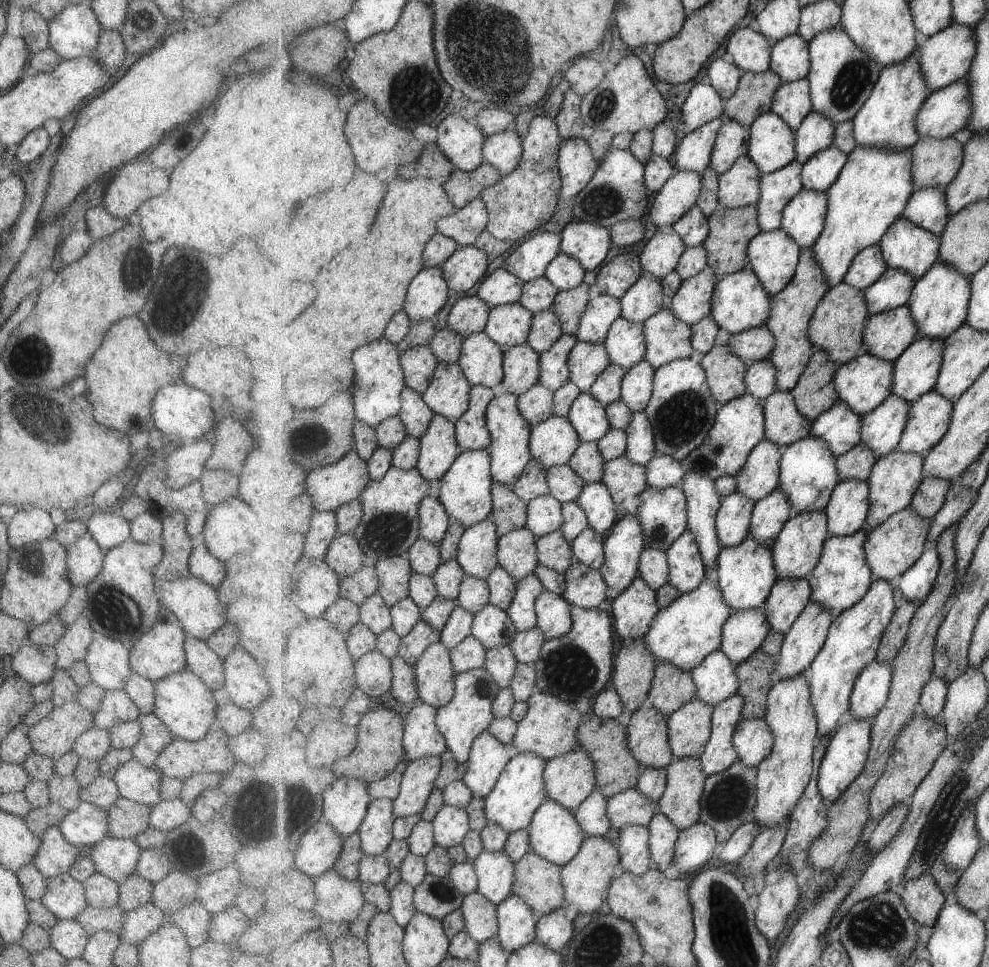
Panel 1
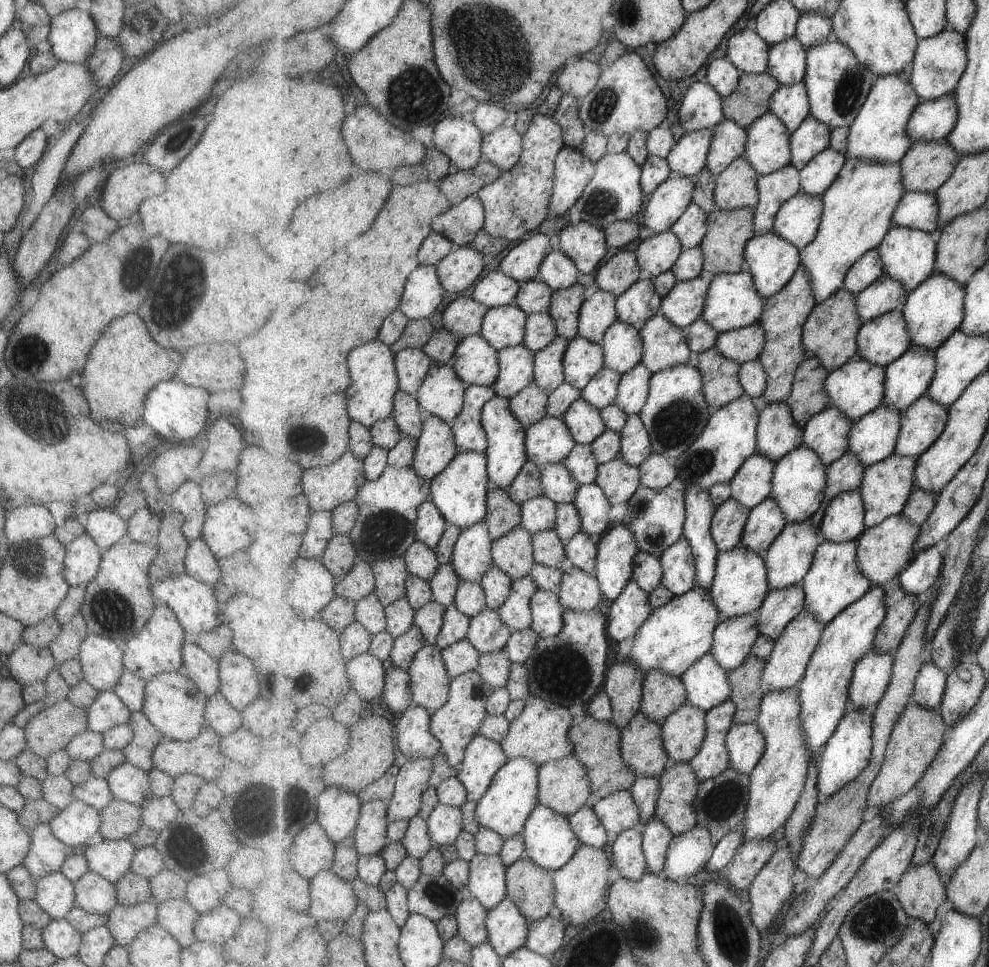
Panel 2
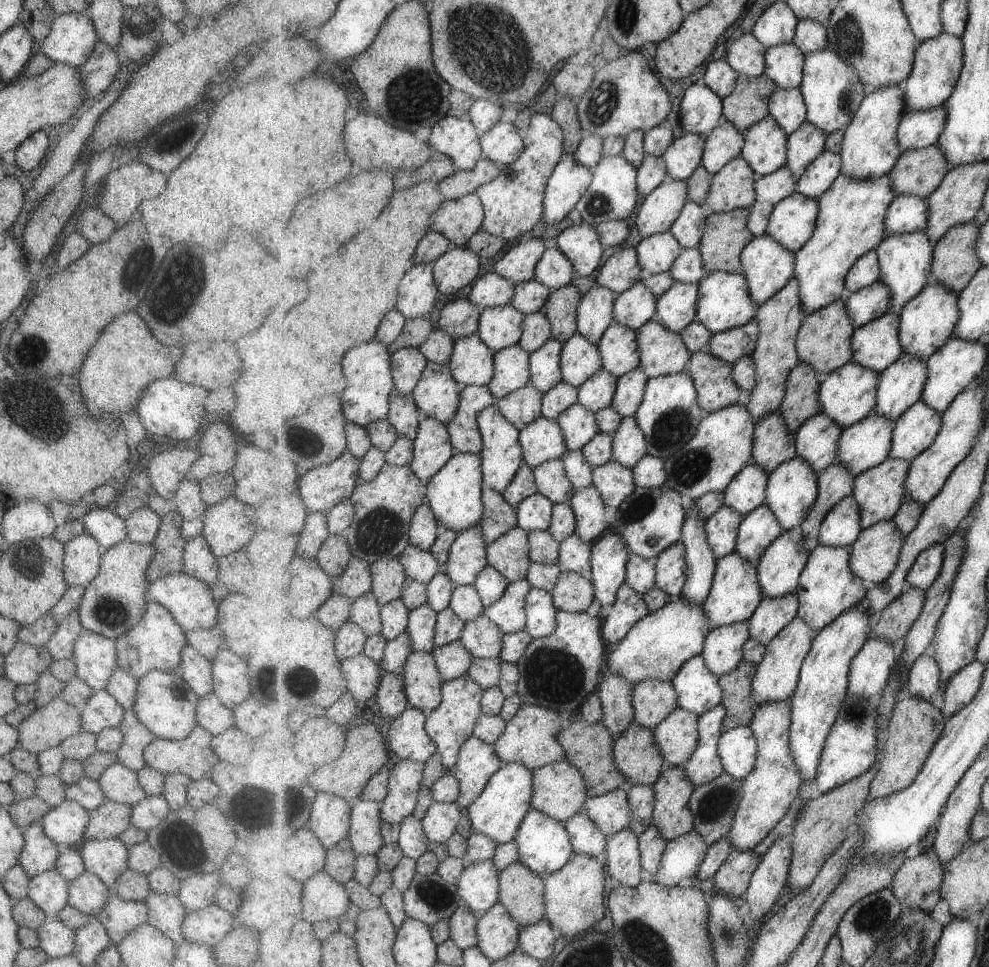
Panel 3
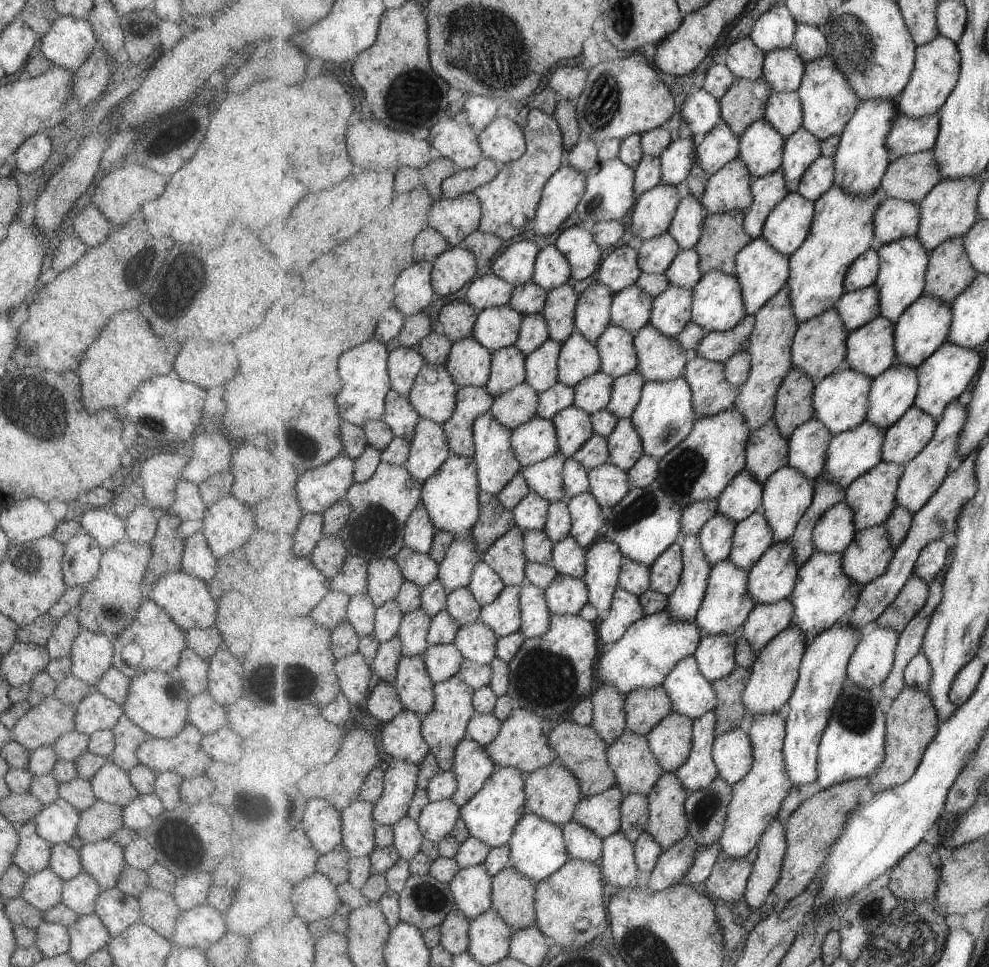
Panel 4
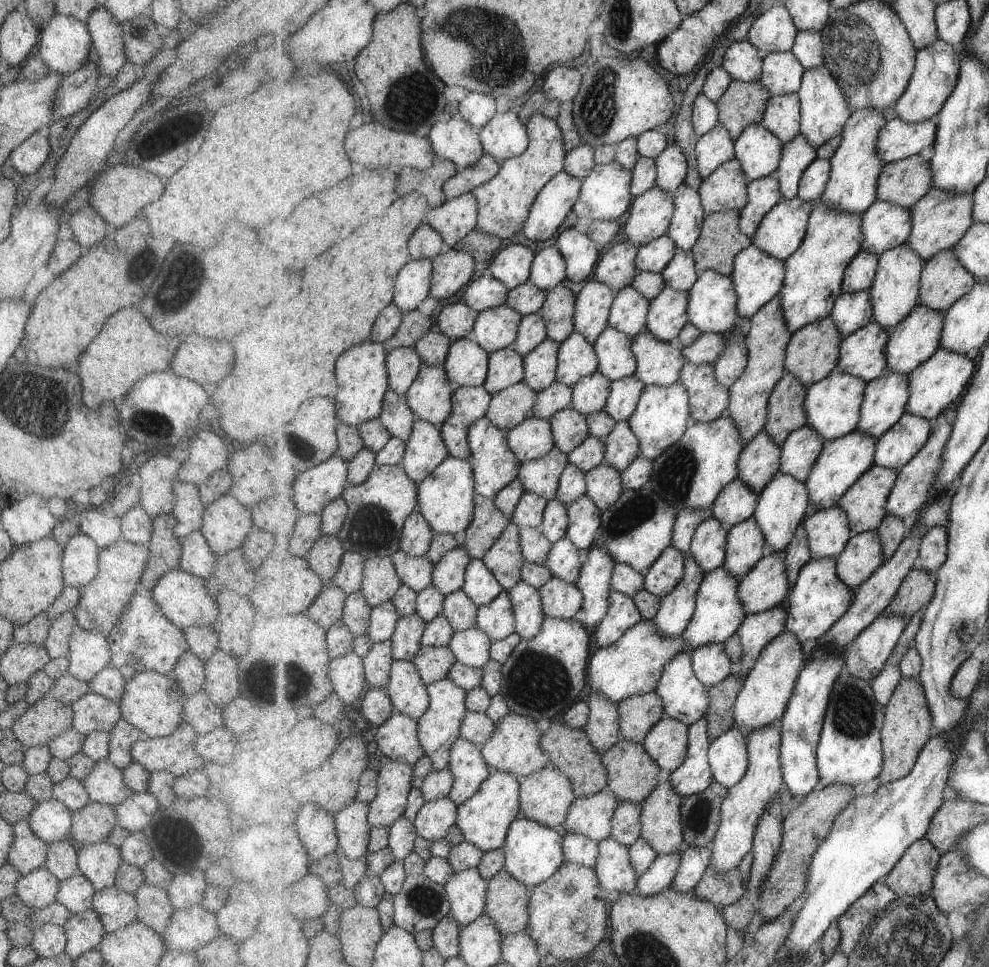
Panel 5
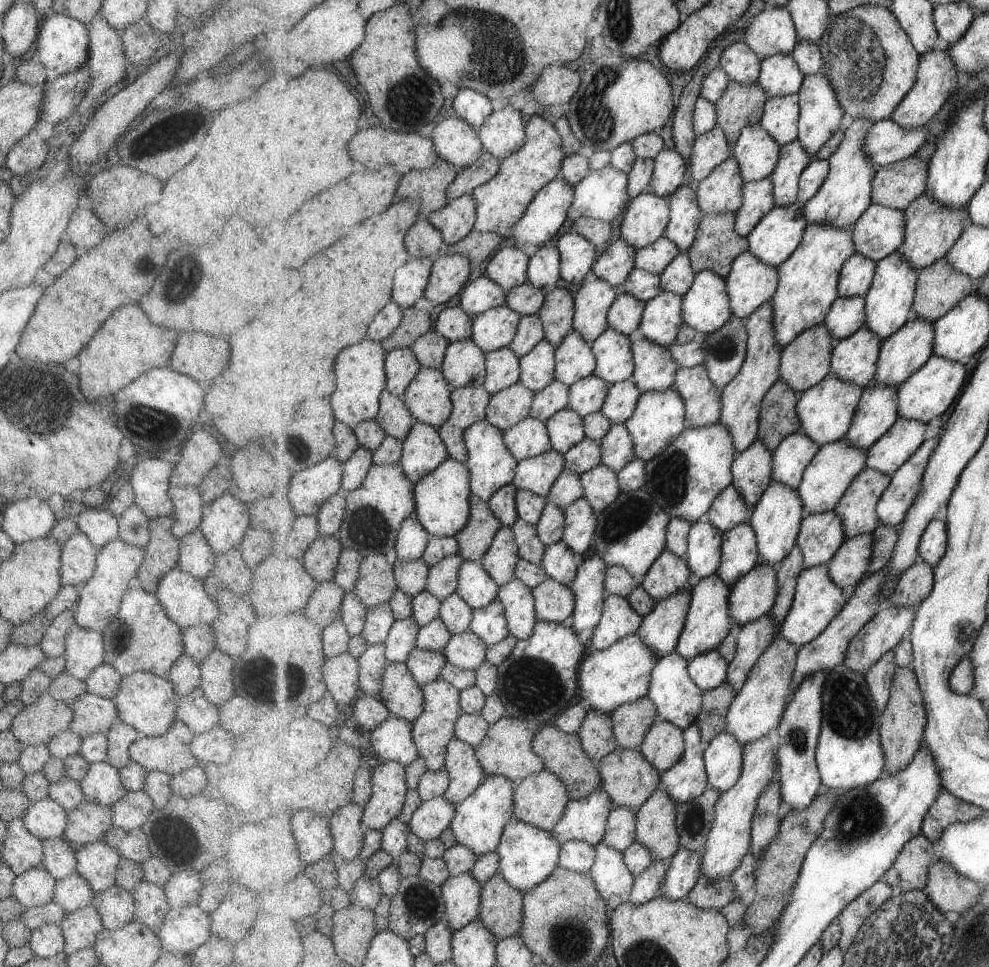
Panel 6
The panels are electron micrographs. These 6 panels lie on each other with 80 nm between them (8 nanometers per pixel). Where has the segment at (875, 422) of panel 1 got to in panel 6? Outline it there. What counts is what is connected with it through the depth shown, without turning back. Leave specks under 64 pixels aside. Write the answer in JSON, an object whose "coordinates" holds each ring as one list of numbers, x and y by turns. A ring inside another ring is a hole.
{"coordinates":[[847,440,827,444,820,448,817,452,816,459,805,472,803,472,803,480,797,488,799,496,803,498,803,508,807,514,823,514,835,510,839,500,843,498,845,492,849,490,849,486,853,484,853,480,866,470,867,452,849,444]]}

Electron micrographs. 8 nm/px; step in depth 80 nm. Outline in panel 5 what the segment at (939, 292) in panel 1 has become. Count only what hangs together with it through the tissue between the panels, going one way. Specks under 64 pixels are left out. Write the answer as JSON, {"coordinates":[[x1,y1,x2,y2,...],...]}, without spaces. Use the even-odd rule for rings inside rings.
{"coordinates":[[917,306,892,332,887,349,888,371,901,376,910,376,941,349,941,332,945,325,945,315,929,306]]}

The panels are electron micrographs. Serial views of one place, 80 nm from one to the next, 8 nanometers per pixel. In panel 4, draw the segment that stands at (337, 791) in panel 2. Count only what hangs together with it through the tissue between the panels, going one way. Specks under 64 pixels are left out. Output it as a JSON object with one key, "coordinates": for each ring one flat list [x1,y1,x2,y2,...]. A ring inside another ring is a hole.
{"coordinates":[[312,798,305,810,302,827,319,856,329,854,343,843,341,812,329,800]]}

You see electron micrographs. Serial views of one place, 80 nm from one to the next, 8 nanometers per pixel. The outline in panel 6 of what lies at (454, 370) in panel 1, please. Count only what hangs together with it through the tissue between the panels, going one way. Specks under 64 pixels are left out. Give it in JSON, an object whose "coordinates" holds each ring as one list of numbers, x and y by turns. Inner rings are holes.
{"coordinates":[[422,367,403,400,416,421,439,429,452,416,452,392,441,369]]}

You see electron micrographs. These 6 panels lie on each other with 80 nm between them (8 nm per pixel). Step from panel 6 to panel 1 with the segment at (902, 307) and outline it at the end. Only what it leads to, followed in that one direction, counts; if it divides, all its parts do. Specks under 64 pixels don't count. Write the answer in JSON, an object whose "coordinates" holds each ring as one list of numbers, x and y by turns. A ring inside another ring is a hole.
{"coordinates":[[903,217,889,227,879,244,889,267,906,270,917,280,940,260,940,237]]}

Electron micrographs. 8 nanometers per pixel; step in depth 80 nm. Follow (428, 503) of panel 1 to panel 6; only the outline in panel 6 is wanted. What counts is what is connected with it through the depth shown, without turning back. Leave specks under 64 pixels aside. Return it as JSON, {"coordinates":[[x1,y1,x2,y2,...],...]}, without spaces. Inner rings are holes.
{"coordinates":[[415,512,406,519,399,530,395,544,397,559,403,562,420,560,428,548,431,536]]}

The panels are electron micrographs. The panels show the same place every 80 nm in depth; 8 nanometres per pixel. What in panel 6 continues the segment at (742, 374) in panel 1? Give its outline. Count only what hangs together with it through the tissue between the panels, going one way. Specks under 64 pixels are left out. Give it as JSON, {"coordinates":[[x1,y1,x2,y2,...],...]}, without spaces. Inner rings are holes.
{"coordinates":[[704,365,679,368,674,389,685,400,689,428,705,428,721,419,721,390,713,384]]}

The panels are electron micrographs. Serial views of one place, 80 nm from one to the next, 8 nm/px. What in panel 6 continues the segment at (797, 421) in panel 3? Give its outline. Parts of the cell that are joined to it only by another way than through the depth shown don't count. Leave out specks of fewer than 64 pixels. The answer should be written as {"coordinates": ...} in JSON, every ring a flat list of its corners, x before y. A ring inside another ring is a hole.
{"coordinates":[[779,380,763,398,759,420,759,440,774,452,789,436,802,433,797,416,800,392,795,392,785,380]]}

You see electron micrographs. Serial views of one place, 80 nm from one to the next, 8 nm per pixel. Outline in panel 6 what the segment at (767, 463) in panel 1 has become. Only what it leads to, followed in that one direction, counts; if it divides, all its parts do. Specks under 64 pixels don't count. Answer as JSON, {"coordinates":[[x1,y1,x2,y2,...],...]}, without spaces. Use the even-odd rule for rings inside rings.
{"coordinates":[[731,484,724,492,721,492,720,496,717,496,706,519,725,534,739,524,748,522,752,516,752,510,753,507,747,504,747,500,737,490,737,486]]}

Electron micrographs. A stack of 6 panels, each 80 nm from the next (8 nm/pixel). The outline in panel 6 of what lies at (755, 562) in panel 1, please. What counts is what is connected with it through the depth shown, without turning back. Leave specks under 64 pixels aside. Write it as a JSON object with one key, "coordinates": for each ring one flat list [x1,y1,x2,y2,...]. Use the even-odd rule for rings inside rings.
{"coordinates":[[716,574,699,580,696,586,693,587,693,596,691,596,691,604,689,604,691,608,689,608,685,628,683,628,683,634,681,634,676,647,676,652,679,652,683,658,693,660,693,658,697,658,705,652,720,648,721,642,734,629,738,629,733,616,731,616,729,596,731,596,731,587]]}

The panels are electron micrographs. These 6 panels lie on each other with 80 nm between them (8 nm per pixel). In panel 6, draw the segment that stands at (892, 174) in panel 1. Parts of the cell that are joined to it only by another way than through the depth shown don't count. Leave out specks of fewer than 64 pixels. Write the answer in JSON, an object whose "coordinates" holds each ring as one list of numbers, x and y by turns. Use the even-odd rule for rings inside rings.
{"coordinates":[[833,224,808,226,800,248,777,268,779,287,773,296,773,326,775,338,782,349,793,344,803,332,825,323,833,304,840,298,837,286,843,264,857,253,851,228,837,228]]}

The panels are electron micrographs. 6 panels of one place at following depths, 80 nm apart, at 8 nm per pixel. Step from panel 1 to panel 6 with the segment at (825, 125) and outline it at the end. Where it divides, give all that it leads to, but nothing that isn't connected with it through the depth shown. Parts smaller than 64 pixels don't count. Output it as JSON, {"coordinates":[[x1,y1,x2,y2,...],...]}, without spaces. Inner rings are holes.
{"coordinates":[[799,140,783,145,780,156,780,163,770,177,774,188,773,196,777,206,791,206,798,202,800,179,812,158]]}

